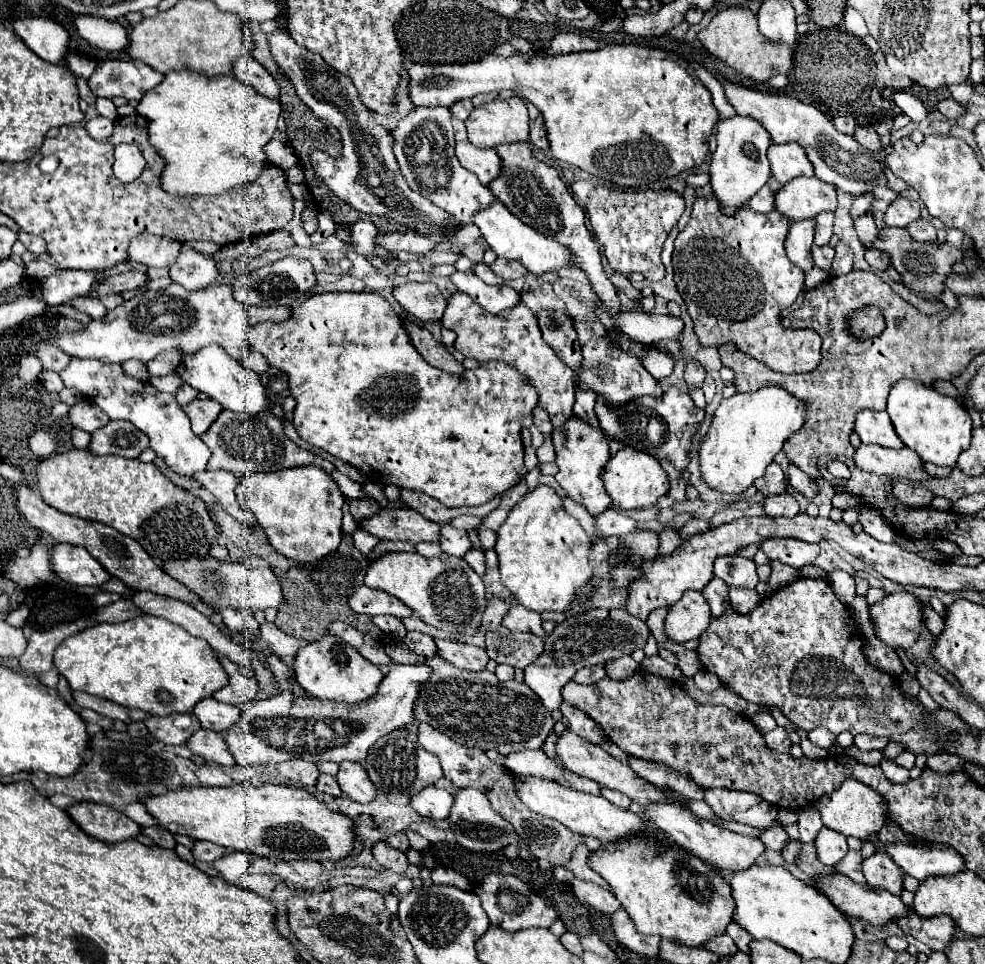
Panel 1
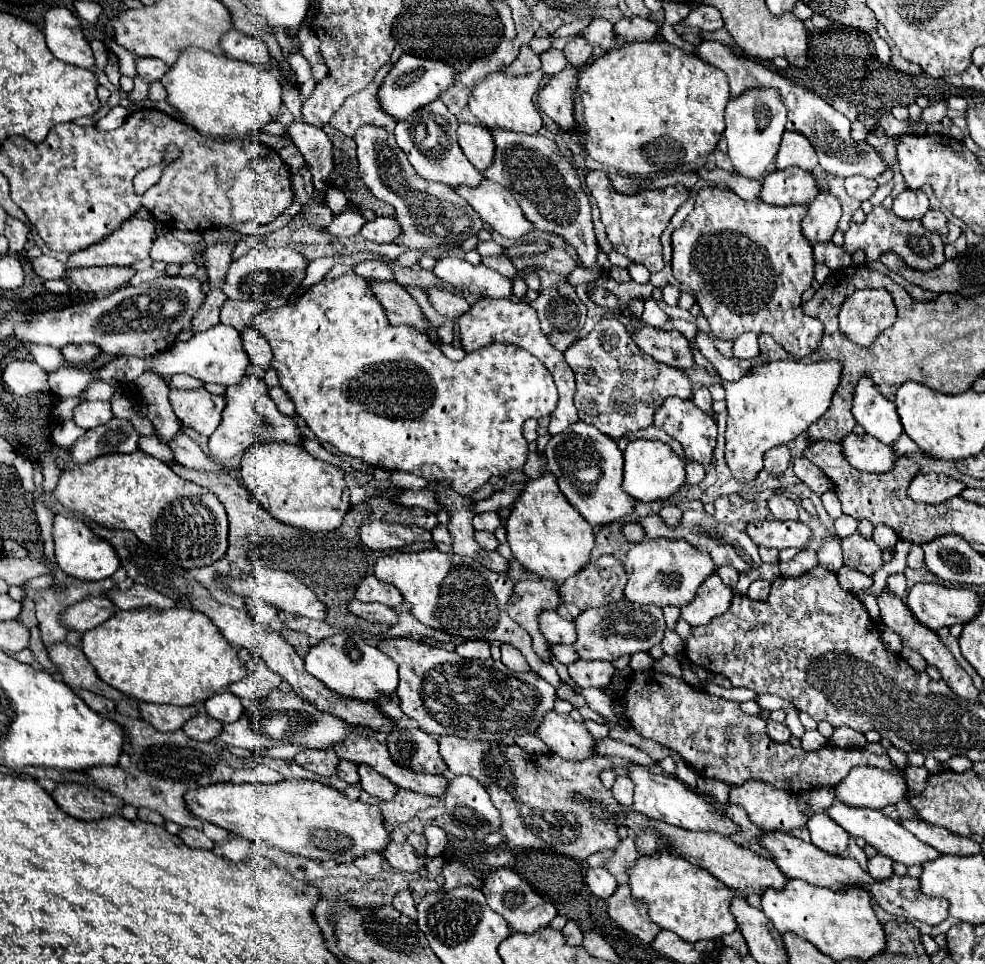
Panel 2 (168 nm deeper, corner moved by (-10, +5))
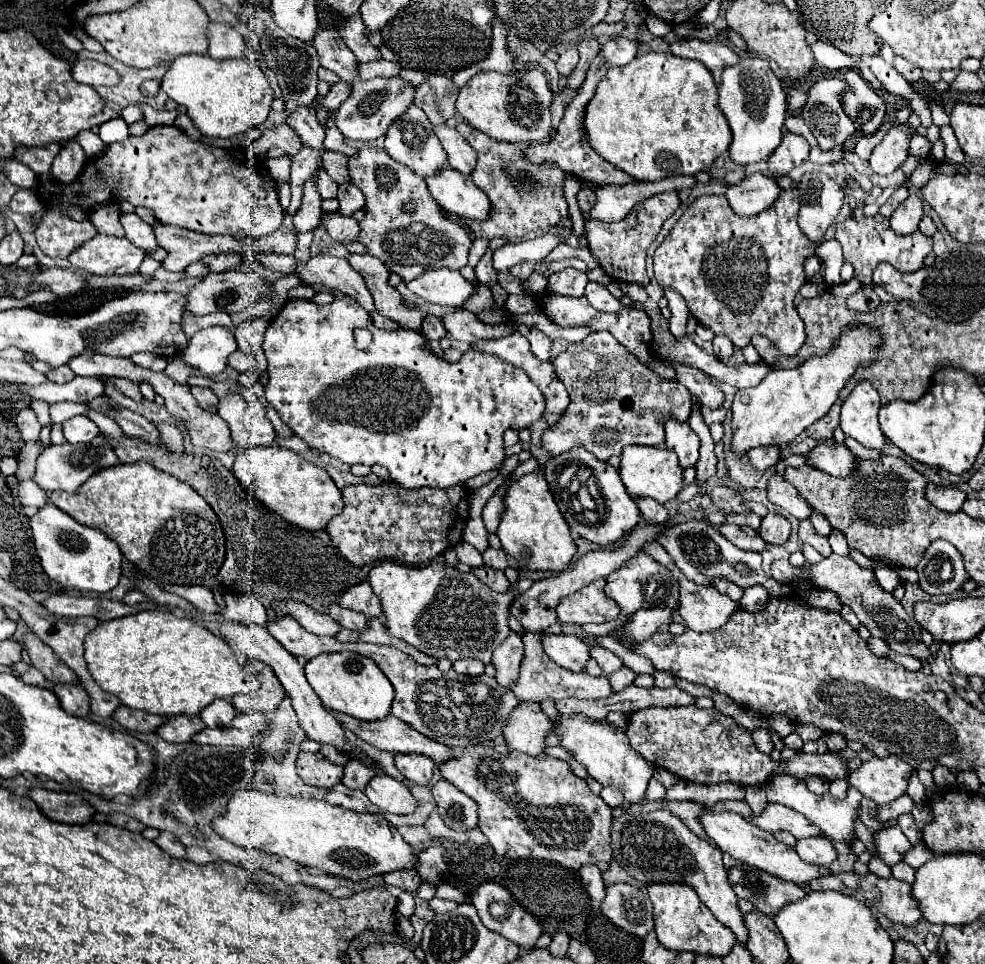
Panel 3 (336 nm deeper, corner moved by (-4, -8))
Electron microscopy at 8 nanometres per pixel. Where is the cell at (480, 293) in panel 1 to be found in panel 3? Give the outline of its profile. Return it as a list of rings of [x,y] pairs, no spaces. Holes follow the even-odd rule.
[[[428,270],[420,278],[406,282],[408,290],[432,304],[444,304],[452,308],[462,308],[464,302],[476,292],[476,282],[466,280],[458,270]]]

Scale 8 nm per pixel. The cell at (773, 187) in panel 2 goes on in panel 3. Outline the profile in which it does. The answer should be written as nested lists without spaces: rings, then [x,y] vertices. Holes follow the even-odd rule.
[[[750,174],[746,180],[728,186],[726,198],[732,210],[740,216],[754,216],[768,210],[780,196],[782,188],[774,178],[764,174]]]

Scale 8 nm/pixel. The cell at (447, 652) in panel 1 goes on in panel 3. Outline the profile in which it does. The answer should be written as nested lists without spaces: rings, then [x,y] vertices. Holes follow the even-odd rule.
[[[458,658],[452,666],[456,672],[460,674],[468,674],[468,676],[480,676],[484,674],[484,664],[476,658]]]

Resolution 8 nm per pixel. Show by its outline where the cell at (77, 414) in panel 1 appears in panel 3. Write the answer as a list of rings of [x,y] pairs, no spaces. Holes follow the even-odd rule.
[[[74,416],[74,418],[66,420],[62,424],[62,428],[64,428],[64,436],[70,444],[90,442],[92,438],[96,438],[100,434],[98,426],[88,416]]]

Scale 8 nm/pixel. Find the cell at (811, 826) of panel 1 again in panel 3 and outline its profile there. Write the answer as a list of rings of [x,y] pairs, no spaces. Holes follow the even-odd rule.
[[[810,776],[810,778],[806,778],[804,780],[806,782],[806,786],[808,786],[808,790],[812,792],[812,794],[816,794],[816,796],[822,796],[822,794],[826,794],[828,792],[828,780],[824,780],[824,778],[818,778],[818,776]]]

